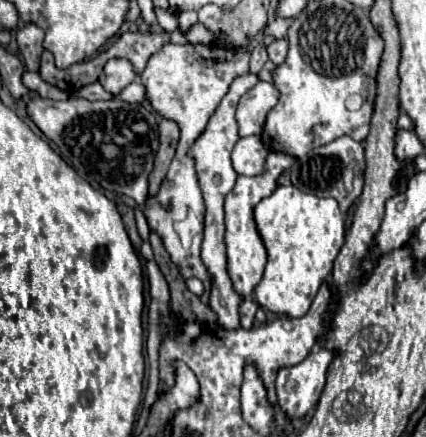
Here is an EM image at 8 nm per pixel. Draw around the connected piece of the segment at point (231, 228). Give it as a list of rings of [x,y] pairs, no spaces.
[[[270,151],[268,159],[266,159],[266,171],[264,175],[256,175],[256,177],[246,177],[246,175],[238,175],[234,189],[226,195],[226,203],[224,203],[224,211],[226,211],[226,249],[228,249],[228,273],[232,279],[232,285],[236,289],[238,295],[242,297],[250,297],[254,287],[258,285],[258,281],[262,279],[264,273],[264,265],[266,265],[266,249],[262,245],[262,239],[256,231],[256,223],[252,217],[254,205],[258,201],[262,201],[264,197],[272,195],[276,189],[276,181],[280,177],[280,173],[284,169],[288,169],[292,165],[290,155],[286,153],[278,153],[278,151]]]

